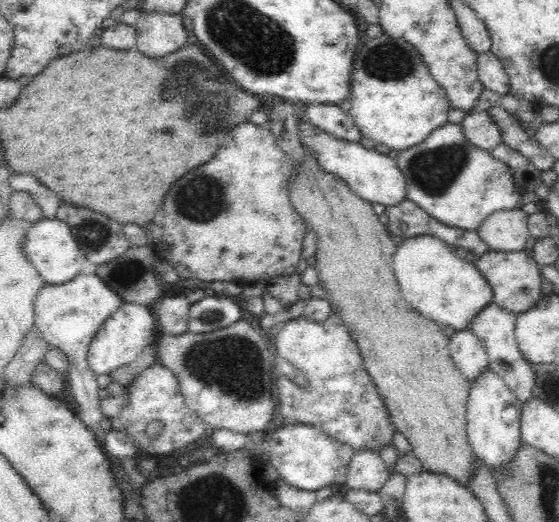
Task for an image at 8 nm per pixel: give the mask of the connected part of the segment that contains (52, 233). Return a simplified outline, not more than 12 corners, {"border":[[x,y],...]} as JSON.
{"border":[[59,219],[30,225],[22,250],[45,283],[89,269]]}

